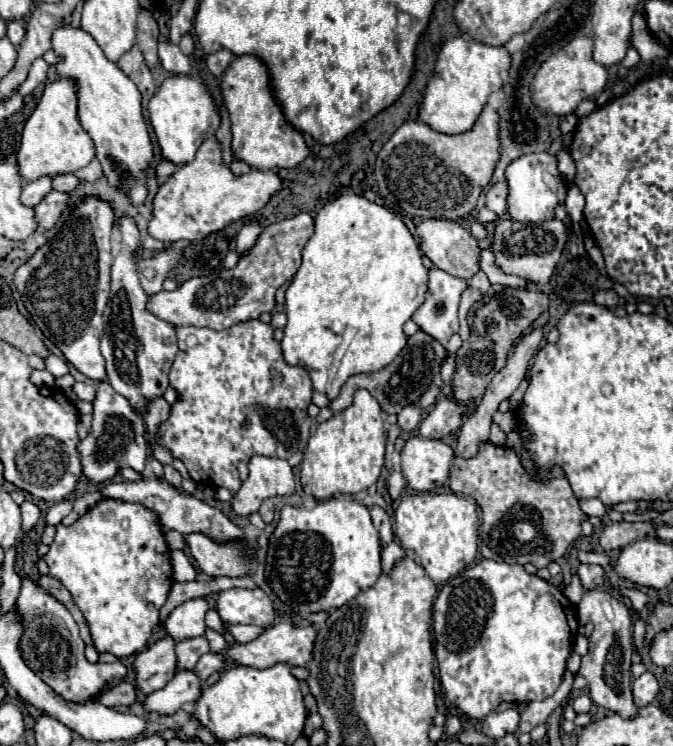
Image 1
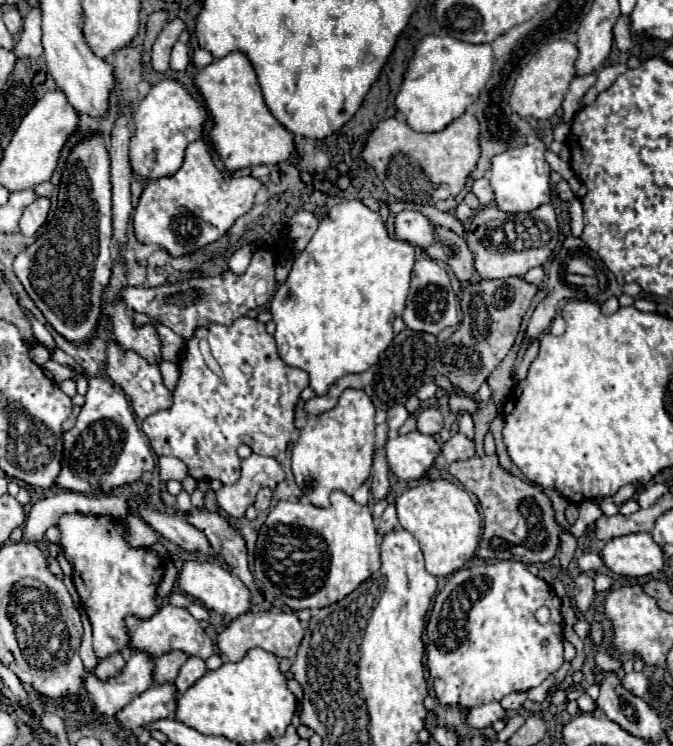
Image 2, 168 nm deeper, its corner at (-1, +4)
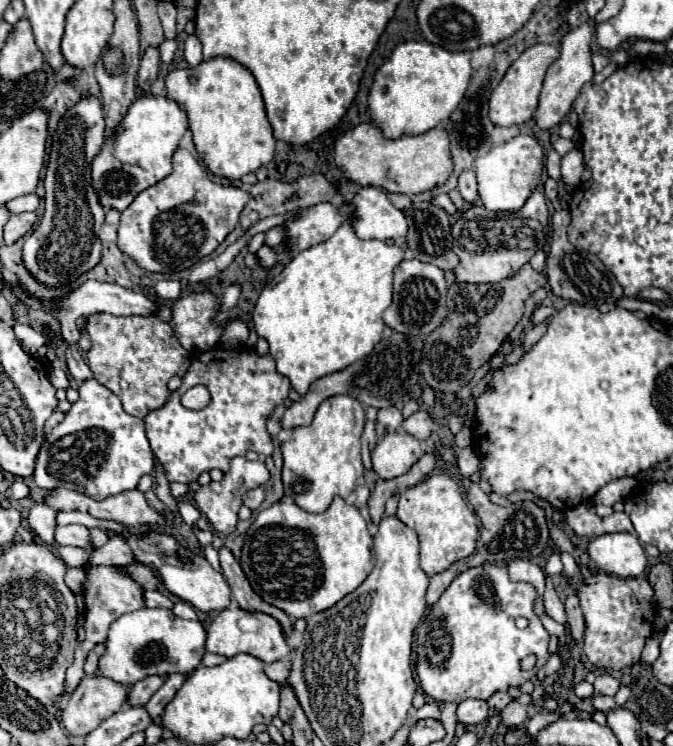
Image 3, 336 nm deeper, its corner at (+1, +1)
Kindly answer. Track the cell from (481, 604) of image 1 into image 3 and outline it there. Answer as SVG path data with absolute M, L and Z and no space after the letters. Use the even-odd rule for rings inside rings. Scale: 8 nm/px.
M487 562L461 572L419 626L421 640L417 632L415 672L425 694L437 702L459 704L467 698L487 700L499 690L531 680L549 660L549 632L535 616L533 602L535 588L527 582L511 582L501 566ZM519 616L529 620L525 630L515 626ZM529 654L537 656L537 664L533 670L521 670L521 660Z

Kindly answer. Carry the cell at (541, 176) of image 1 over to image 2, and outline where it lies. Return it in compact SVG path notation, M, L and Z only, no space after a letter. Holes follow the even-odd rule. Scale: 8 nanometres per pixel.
M533 141L525 147L505 151L503 155L495 155L491 161L491 187L495 191L495 203L505 213L529 213L551 201L549 189L549 165L545 161L545 145L543 141Z

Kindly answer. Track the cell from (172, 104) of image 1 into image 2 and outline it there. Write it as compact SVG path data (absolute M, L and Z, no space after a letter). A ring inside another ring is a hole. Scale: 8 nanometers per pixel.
M163 79L151 87L149 95L135 109L135 135L131 139L129 155L137 177L157 179L163 175L173 175L185 159L185 149L189 143L203 139L203 125L207 121L207 111L201 103L185 89L183 83L175 79Z

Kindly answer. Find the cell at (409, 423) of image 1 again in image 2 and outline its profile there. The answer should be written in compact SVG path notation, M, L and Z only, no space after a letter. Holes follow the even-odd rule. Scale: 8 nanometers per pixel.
M399 405L399 407L391 407L391 411L387 411L387 427L389 427L389 433L397 433L397 429L407 421L409 417L409 411Z

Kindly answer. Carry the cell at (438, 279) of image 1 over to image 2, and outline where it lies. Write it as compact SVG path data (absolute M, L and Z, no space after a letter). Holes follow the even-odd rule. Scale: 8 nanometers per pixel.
M417 259L411 277L411 291L407 297L407 307L403 313L403 321L413 331L425 331L437 335L445 327L455 327L459 323L457 315L457 297L451 289L451 279L443 267L439 267L431 259Z

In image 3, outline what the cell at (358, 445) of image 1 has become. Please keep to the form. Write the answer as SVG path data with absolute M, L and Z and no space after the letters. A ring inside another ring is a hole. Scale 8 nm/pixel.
M333 396L319 404L315 418L309 426L297 426L291 430L291 438L281 444L283 454L283 490L285 496L291 498L297 506L301 506L307 512L325 512L329 508L329 502L335 496L347 498L357 484L357 478L363 476L363 464L361 464L361 432L365 424L365 412L361 402L349 396Z

